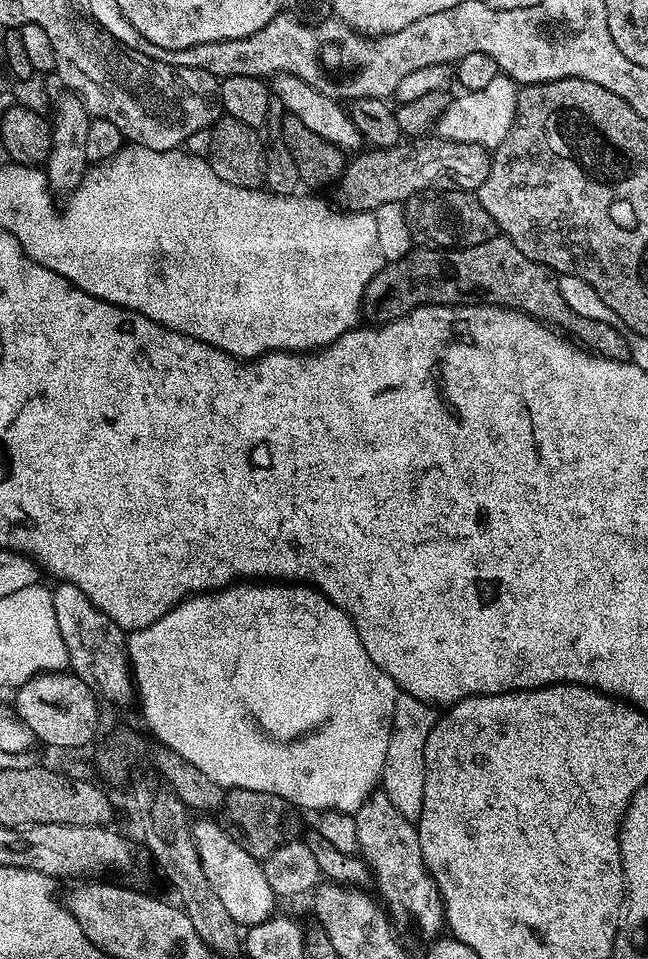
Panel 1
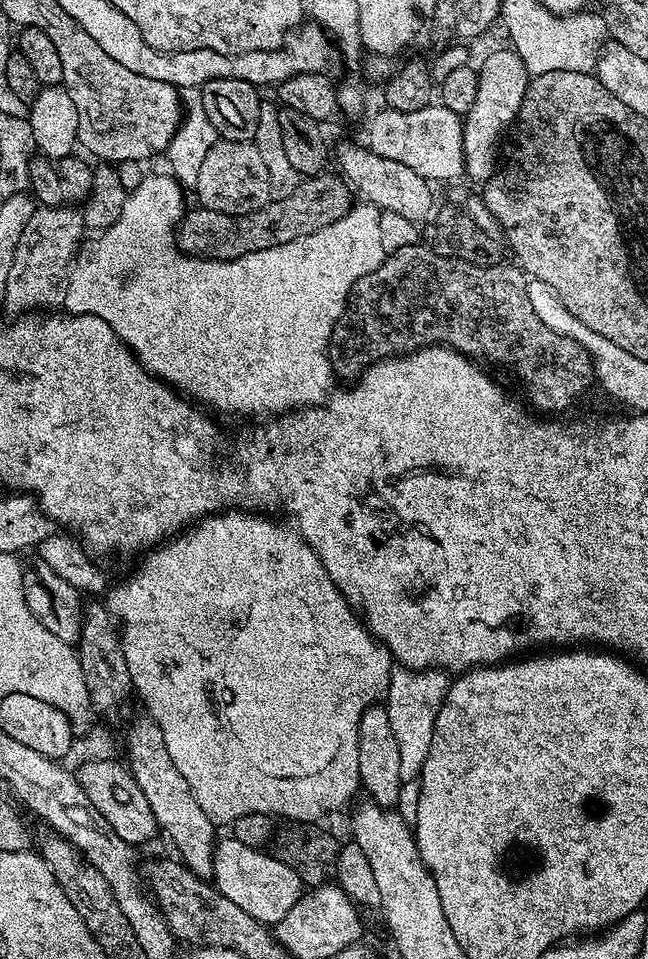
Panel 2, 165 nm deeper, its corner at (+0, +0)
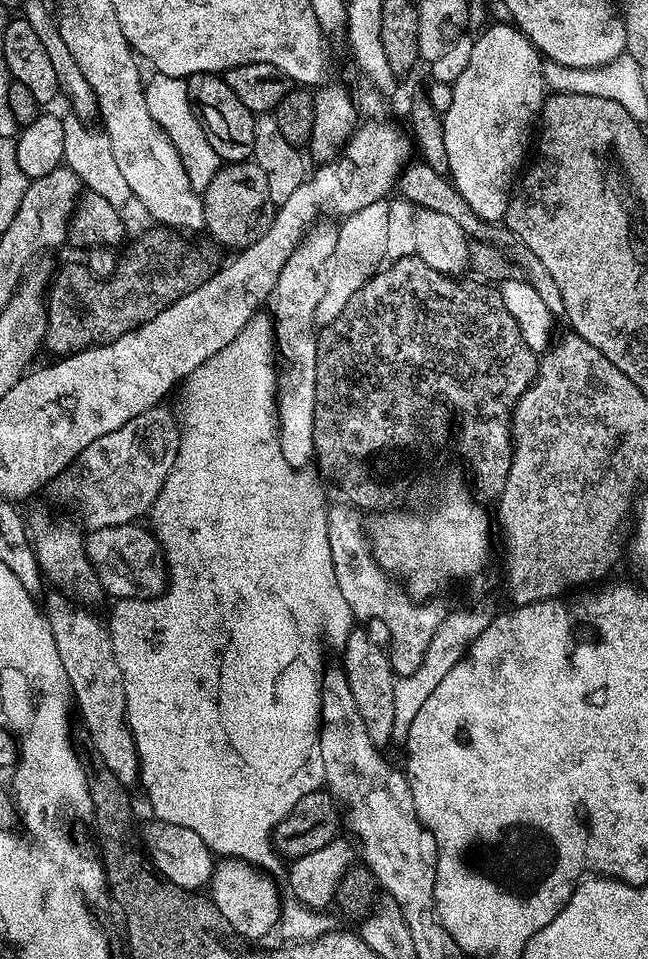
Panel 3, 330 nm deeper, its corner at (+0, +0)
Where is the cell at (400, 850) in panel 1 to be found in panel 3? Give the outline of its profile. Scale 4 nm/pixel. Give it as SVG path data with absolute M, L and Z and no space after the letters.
M353 627L348 640L342 646L342 670L350 682L354 703L358 705L358 714L362 714L362 722L366 722L366 734L370 734L377 746L391 745L394 734L394 688L397 675L392 668L391 655L386 651L385 645L380 645L370 633L363 632L360 628L363 627Z

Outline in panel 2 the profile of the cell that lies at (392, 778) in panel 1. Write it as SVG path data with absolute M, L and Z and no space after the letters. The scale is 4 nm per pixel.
M403 666L392 669L391 680L384 695L384 707L390 718L390 726L393 727L398 754L401 755L398 769L401 783L415 783L420 777L430 742L433 741L434 722L448 693L449 683L449 675L441 669L410 669Z

